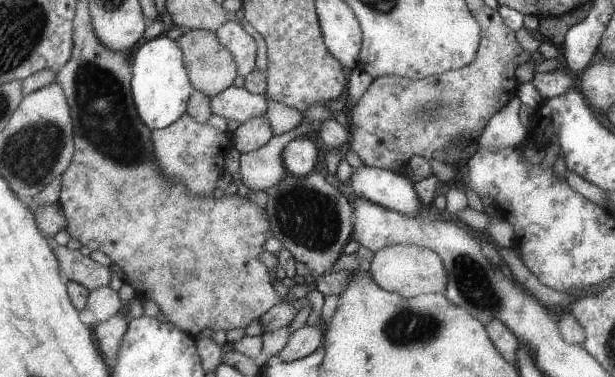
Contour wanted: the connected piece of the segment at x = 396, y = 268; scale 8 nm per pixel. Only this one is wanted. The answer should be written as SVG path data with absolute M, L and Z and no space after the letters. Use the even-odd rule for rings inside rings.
M394 244L374 252L368 270L381 289L409 300L427 293L440 293L448 287L448 272L443 258L433 250L410 244Z

